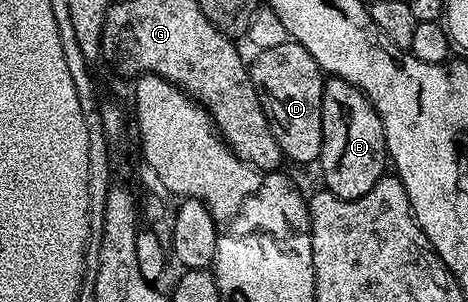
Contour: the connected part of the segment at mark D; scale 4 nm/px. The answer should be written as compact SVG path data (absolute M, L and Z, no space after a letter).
M289 40L275 47L259 49L248 66L248 77L254 88L257 103L262 107L268 133L280 144L283 155L294 162L317 163L322 157L322 88L324 71L299 42Z

